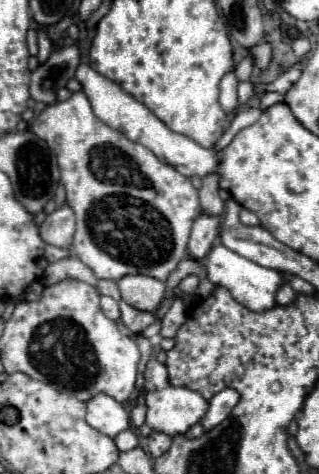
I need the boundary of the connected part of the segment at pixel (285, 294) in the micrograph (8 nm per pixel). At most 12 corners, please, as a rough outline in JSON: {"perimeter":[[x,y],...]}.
{"perimeter":[[288,283],[276,291],[278,305],[292,303],[294,291]]}

